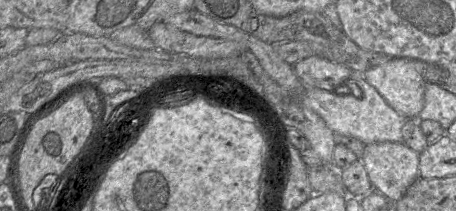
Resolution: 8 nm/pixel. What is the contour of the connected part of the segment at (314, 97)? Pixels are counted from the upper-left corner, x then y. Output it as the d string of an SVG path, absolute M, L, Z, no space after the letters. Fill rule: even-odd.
M353 73L351 78L345 82L344 88L350 93L337 94L334 91L306 87L304 105L319 115L336 135L356 138L364 145L402 142L402 128L406 118L391 108L375 88L365 81L362 74ZM351 83L361 90L361 97L357 98L351 94Z

